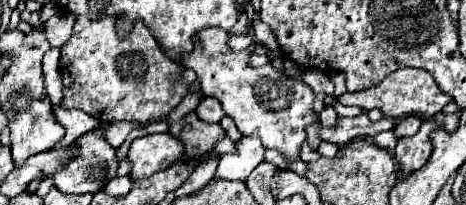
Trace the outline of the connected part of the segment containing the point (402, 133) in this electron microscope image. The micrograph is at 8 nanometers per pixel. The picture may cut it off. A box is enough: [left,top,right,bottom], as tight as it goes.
[393,115,421,137]

